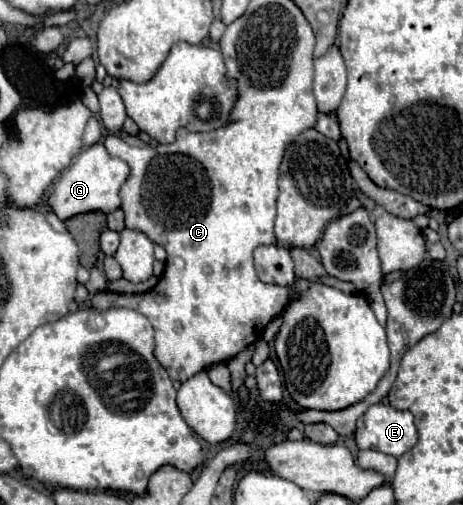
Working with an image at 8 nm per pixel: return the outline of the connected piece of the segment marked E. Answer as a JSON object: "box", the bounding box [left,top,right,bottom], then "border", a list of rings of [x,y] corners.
{"box":[355,404,417,458],"border":[[[375,404],[371,406],[359,420],[357,420],[357,432],[355,432],[355,442],[359,450],[377,450],[389,456],[399,458],[407,450],[411,450],[417,444],[417,428],[415,428],[415,418],[411,412],[401,412],[391,408],[389,404]]]}

